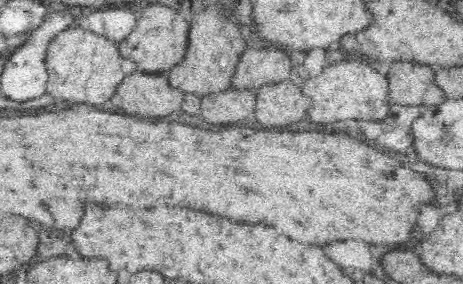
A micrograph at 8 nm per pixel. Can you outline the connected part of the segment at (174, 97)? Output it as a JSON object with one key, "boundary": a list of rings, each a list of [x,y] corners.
{"boundary":[[[129,73],[112,97],[112,103],[138,115],[168,115],[179,109],[185,93],[170,84],[167,73]]]}

